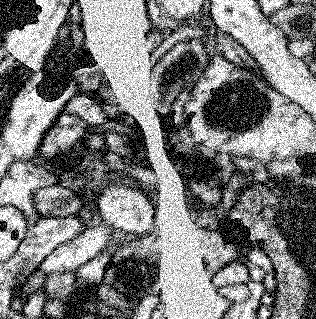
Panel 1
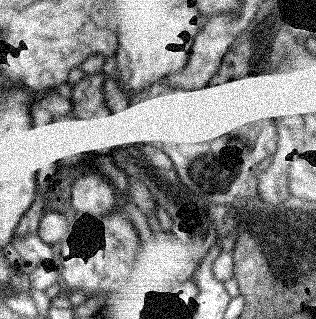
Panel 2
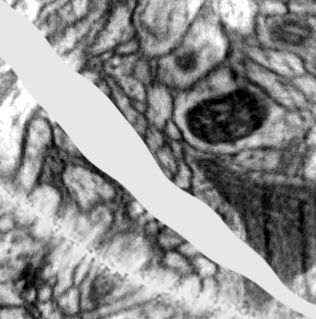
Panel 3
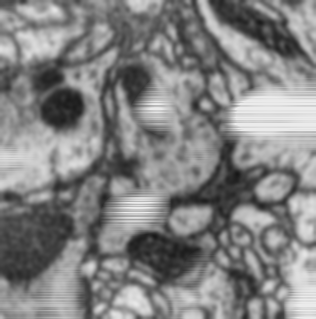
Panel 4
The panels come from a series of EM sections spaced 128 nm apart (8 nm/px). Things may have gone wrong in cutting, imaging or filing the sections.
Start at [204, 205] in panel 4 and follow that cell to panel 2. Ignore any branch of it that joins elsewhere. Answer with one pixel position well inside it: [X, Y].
[91, 193]

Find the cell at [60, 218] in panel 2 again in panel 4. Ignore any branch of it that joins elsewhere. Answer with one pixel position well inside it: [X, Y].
[273, 188]

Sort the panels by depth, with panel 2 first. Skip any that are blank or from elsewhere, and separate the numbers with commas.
2, 3, 1, 4

